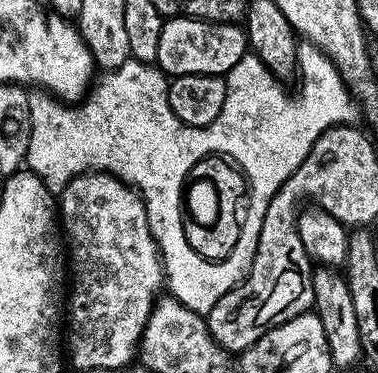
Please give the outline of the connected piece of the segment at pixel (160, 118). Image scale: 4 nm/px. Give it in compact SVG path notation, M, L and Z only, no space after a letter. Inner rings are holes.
M305 42L297 49L297 63L300 80L302 79L301 96L293 97L285 93L286 85L272 76L260 58L252 54L245 55L227 73L227 98L223 102L223 110L219 118L215 118L215 122L211 122L206 128L178 124L169 105L168 93L157 94L156 86L164 87L166 77L161 74L152 76L152 71L146 65L132 58L123 62L123 66L106 71L102 75L105 77L101 81L98 79L88 95L76 106L70 106L49 94L34 95L29 102L31 146L25 155L28 171L34 172L47 186L47 190L54 194L61 193L75 177L92 171L108 172L129 187L136 188L147 210L151 234L161 252L164 283L183 306L193 312L208 314L215 302L219 302L223 294L240 284L251 270L259 242L259 230L263 230L263 218L267 218L267 206L271 206L271 198L274 198L289 176L307 158L324 131L337 125L352 125L358 119L359 109L328 56L324 56L315 45ZM214 154L224 154L236 161L248 188L241 237L239 242L235 242L233 253L224 260L202 258L187 242L183 219L183 193L187 188L187 174L192 173L199 161Z

